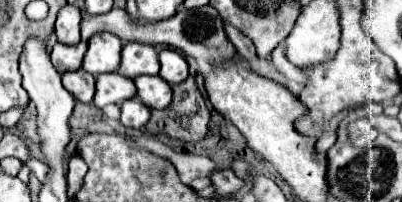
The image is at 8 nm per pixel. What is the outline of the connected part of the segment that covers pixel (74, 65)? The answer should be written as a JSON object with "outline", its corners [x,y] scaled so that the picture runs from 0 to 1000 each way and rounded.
{"outline":[[[201,203],[192,223],[152,223],[142,213],[127,252],[127,302],[142,332],[147,361],[167,361],[167,351],[192,351],[201,342],[206,312],[206,272],[216,252],[216,213]]]}

